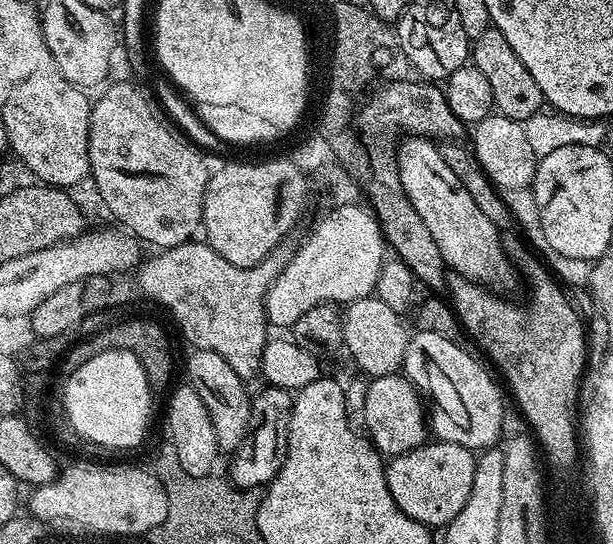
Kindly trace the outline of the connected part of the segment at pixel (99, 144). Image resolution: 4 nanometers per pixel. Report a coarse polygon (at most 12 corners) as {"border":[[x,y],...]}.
{"border":[[148,89],[89,111],[91,181],[168,248],[202,229],[210,171]]}

